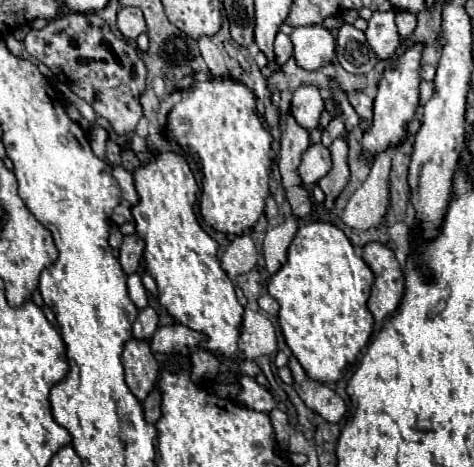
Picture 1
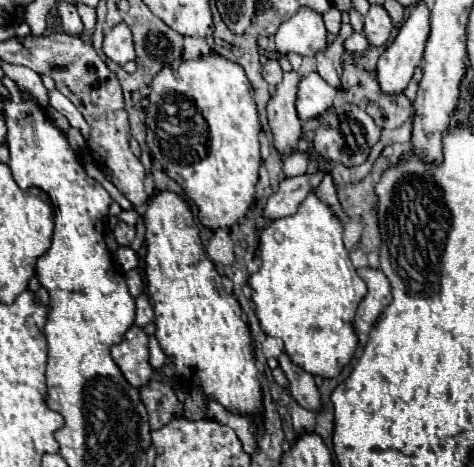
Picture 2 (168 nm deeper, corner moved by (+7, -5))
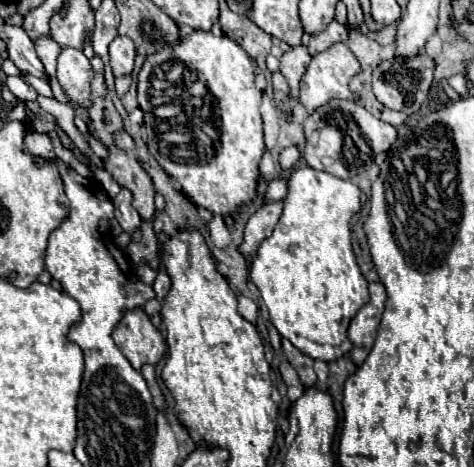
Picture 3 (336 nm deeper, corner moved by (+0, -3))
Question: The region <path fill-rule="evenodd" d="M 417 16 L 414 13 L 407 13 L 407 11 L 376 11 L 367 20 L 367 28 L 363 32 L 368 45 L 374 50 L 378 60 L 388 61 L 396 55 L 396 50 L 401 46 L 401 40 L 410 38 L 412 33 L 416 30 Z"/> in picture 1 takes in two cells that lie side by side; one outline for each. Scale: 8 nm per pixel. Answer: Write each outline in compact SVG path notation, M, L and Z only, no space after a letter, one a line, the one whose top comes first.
M393 10L373 12L367 20L367 28L363 33L368 40L368 45L380 61L392 59L401 46Z
M397 11L395 12L395 25L401 40L410 38L416 30L417 16L407 11Z

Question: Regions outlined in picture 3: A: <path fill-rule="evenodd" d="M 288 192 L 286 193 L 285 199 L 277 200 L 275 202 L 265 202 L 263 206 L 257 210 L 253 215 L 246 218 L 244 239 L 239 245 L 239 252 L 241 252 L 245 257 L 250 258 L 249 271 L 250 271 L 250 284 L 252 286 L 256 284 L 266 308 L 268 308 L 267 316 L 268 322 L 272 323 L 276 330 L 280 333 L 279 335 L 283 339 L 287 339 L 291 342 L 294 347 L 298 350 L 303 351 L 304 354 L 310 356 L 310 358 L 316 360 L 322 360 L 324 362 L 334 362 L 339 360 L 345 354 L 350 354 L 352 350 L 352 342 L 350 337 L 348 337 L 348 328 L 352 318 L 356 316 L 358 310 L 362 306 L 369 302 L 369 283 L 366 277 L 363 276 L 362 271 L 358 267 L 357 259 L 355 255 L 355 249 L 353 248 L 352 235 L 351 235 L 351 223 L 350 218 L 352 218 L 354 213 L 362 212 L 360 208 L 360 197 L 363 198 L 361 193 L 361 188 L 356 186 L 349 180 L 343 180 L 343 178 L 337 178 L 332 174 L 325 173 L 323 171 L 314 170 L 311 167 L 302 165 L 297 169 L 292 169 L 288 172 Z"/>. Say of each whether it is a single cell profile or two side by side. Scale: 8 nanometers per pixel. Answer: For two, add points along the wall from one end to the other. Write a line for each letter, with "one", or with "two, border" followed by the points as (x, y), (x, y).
A: two, border (285, 199), (279, 219), (272, 228), (271, 233), (259, 244), (254, 255), (250, 258)

